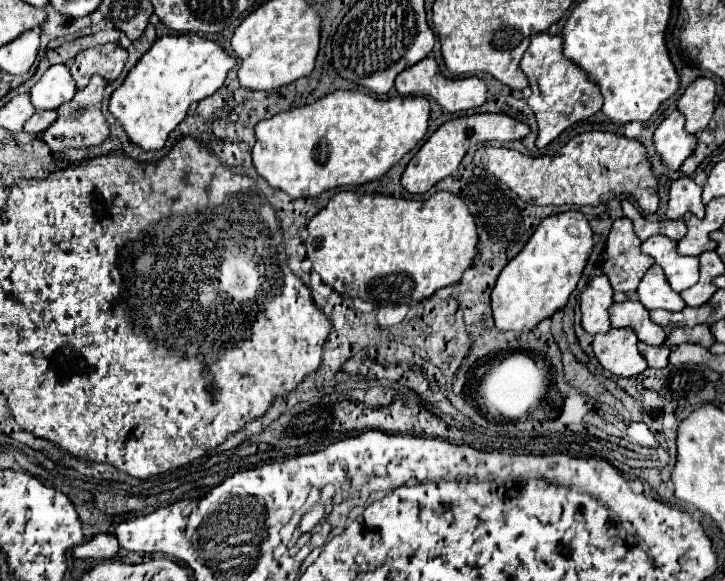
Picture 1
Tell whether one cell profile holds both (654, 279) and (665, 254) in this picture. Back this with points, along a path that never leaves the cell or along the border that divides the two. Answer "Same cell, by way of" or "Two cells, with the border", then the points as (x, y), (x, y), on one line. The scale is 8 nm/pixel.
Two cells, with the border (654, 265), (657, 265), (658, 267), (662, 268), (662, 271), (665, 273), (666, 279), (669, 281), (670, 287), (673, 288), (675, 292), (681, 293)

